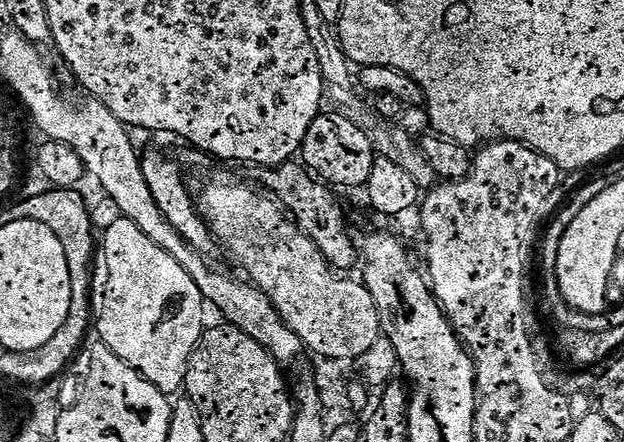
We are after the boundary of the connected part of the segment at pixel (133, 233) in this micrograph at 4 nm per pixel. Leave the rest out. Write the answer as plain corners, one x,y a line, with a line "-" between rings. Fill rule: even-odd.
117,216
114,222
105,230
105,239
99,242
99,265
96,267
93,276
92,288
92,317
95,319
95,334
100,341
111,352
115,352
115,356
119,356
131,368
135,368
142,376
151,384
155,384
155,388
159,388
166,396
173,396
176,390
180,391
185,385
185,377
187,376
187,368
191,356
195,352
195,348
199,344
202,334
207,329
207,321
205,322
205,310
207,311
207,303
205,298
199,292
199,288
195,284
195,280
191,280
191,276
187,276
187,272
183,272
183,268
179,268
179,264
175,264
175,260
167,252
163,252
163,248
159,248
159,244
154,244
151,240
147,240
147,236
143,236
143,232
139,232
139,228
135,228
135,224
131,224
131,220

